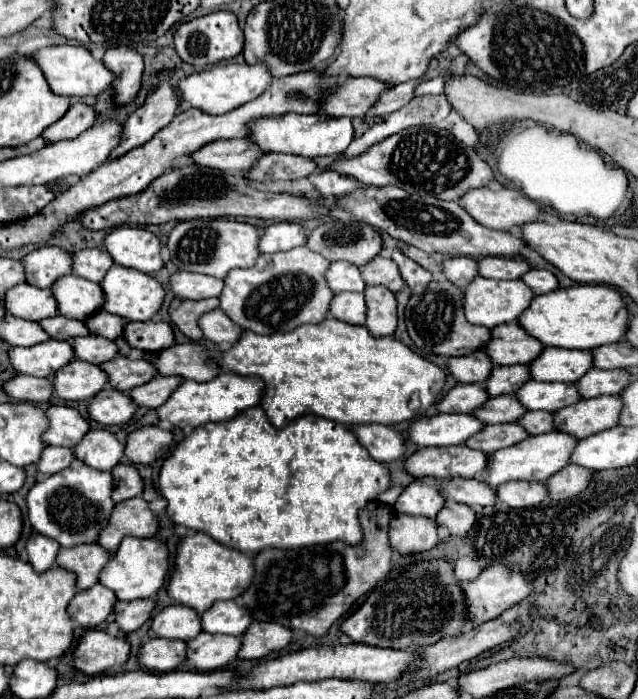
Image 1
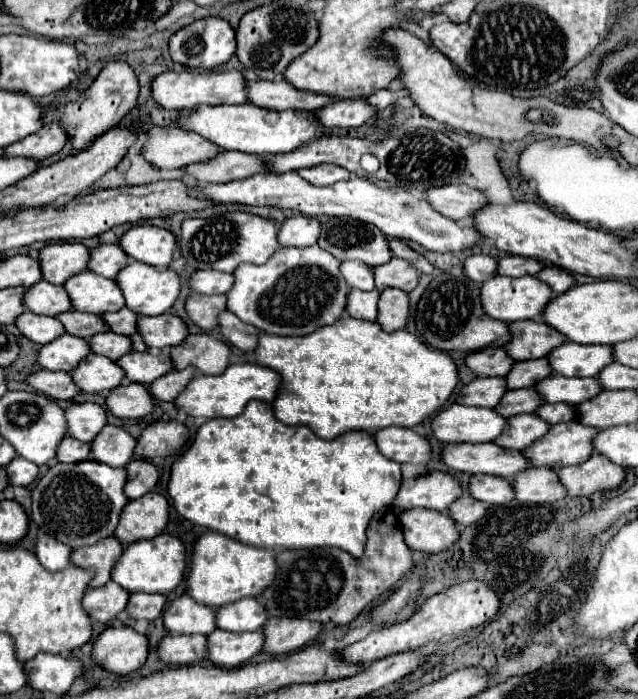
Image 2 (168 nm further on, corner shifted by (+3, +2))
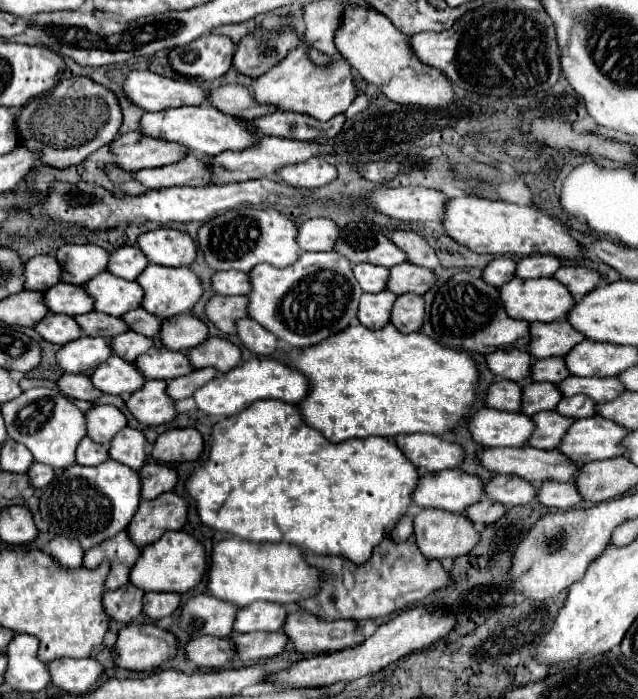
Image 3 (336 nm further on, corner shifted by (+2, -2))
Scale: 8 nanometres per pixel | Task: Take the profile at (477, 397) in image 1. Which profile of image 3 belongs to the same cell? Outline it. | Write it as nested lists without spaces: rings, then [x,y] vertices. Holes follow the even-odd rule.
[[[498,378],[498,380],[494,380],[494,382],[490,384],[484,404],[486,404],[488,408],[496,408],[496,410],[518,412],[518,408],[520,408],[520,398],[522,398],[522,388],[520,388],[516,382]]]

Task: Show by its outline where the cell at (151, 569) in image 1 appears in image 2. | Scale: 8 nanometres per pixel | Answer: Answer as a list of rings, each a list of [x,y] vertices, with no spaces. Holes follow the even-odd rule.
[[[159,534],[153,540],[139,540],[125,546],[123,556],[117,560],[113,568],[111,580],[121,584],[129,594],[133,592],[169,594],[183,580],[185,568],[187,568],[187,558],[185,558],[183,542],[171,534]]]

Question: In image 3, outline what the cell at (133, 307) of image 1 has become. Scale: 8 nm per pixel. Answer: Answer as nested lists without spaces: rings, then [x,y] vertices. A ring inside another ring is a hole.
[[[148,264],[144,272],[136,278],[136,282],[142,286],[144,296],[142,296],[142,308],[154,314],[158,320],[190,312],[192,306],[198,302],[202,296],[202,284],[198,276],[190,268],[166,268],[158,264]]]

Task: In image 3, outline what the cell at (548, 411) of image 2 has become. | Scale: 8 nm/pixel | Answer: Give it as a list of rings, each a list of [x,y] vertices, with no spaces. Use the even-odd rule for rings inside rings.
[[[582,394],[578,396],[572,396],[572,398],[562,398],[556,406],[556,412],[566,416],[566,418],[572,418],[572,420],[580,420],[580,418],[588,418],[588,416],[594,416],[594,402]]]

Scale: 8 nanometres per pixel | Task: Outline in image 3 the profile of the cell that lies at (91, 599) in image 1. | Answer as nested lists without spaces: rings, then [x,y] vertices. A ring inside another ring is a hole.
[[[126,584],[118,590],[104,594],[102,598],[104,610],[110,620],[128,624],[132,622],[134,616],[142,612],[142,596],[144,596],[144,590],[136,590],[132,584]]]

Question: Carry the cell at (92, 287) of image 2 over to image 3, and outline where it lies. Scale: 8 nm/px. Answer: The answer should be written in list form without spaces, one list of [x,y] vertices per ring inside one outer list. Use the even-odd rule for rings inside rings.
[[[108,272],[96,274],[82,286],[94,298],[94,310],[110,316],[122,316],[132,308],[138,308],[144,292],[138,282],[116,278]]]

